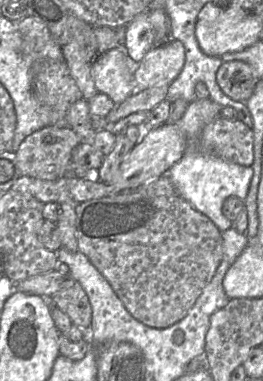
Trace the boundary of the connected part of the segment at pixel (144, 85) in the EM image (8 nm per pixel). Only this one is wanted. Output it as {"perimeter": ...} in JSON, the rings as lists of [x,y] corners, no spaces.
{"perimeter":[[[178,40],[149,50],[134,67],[134,83],[137,89],[149,89],[157,85],[169,85],[181,73],[185,63],[185,49]]]}

